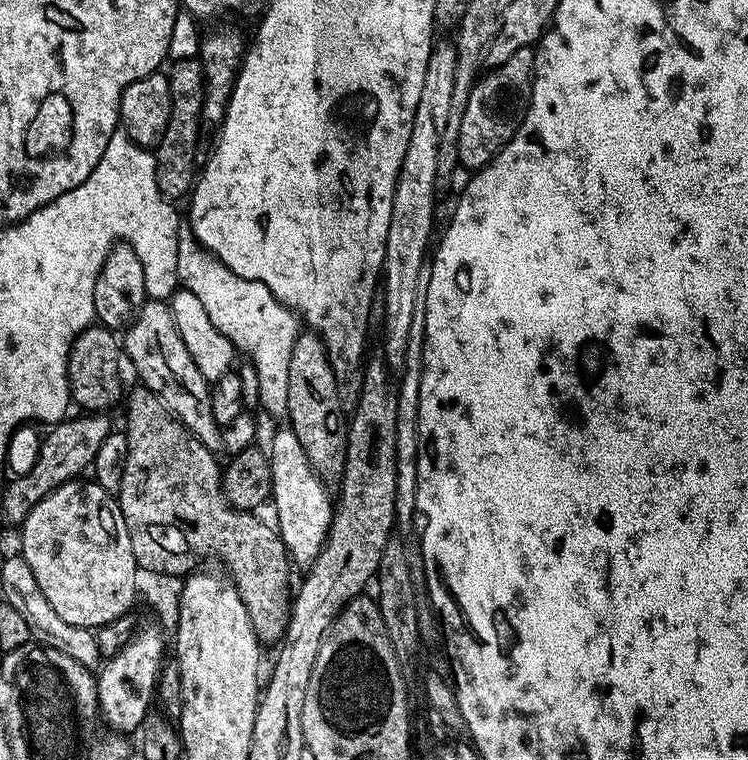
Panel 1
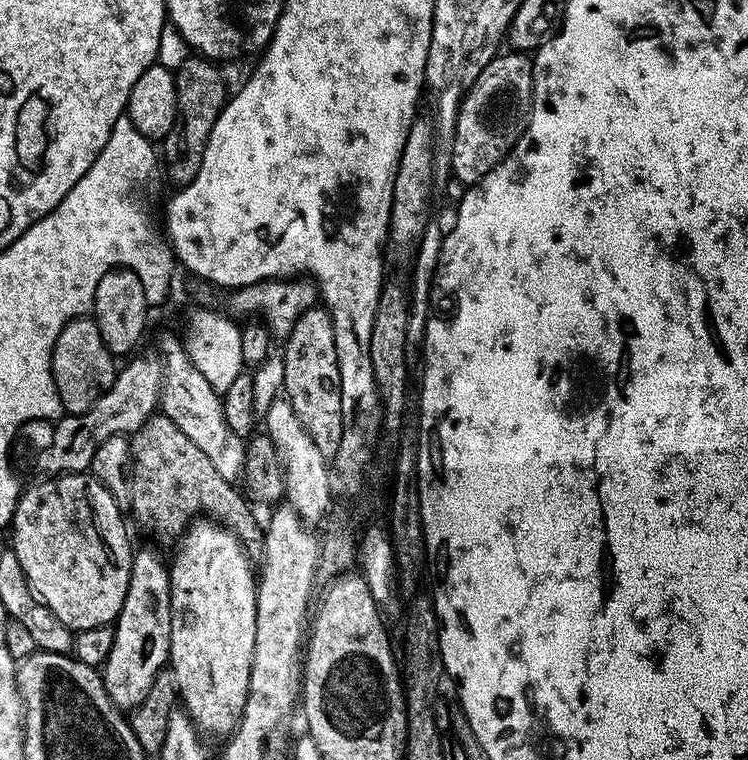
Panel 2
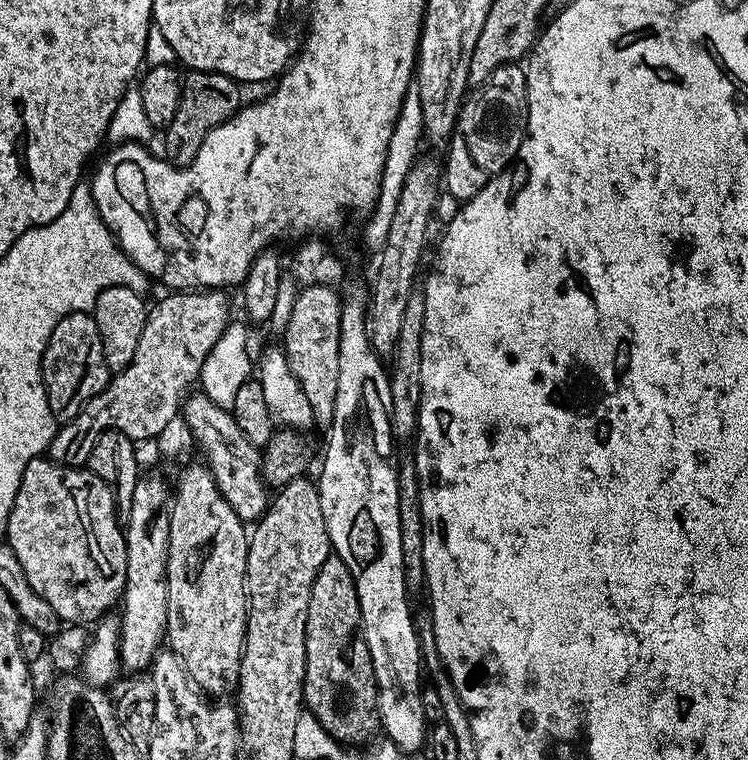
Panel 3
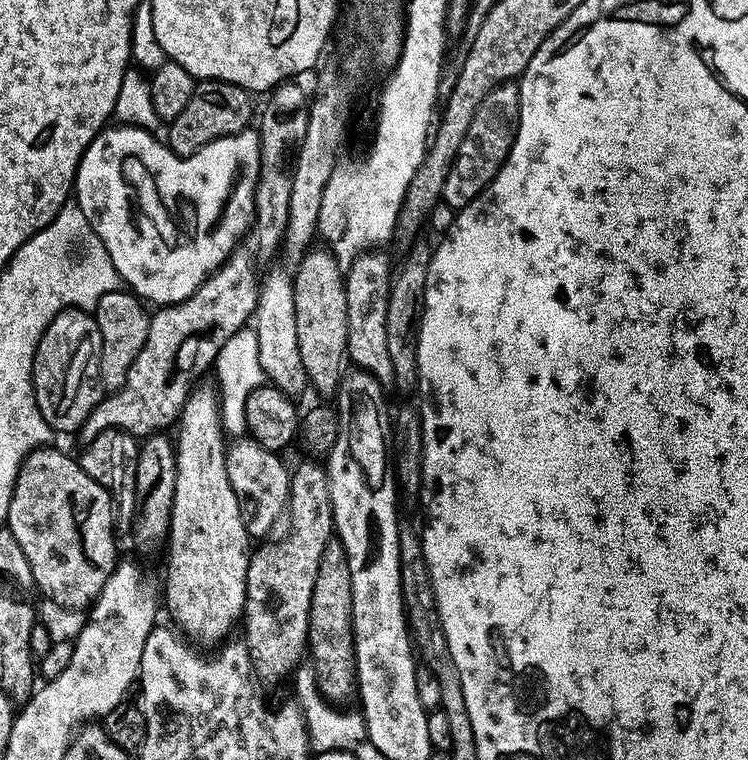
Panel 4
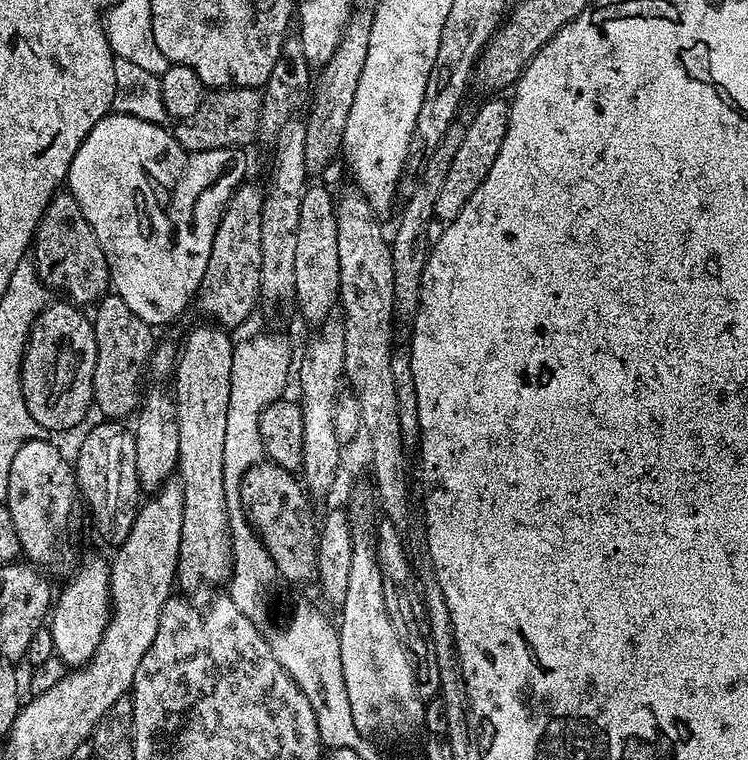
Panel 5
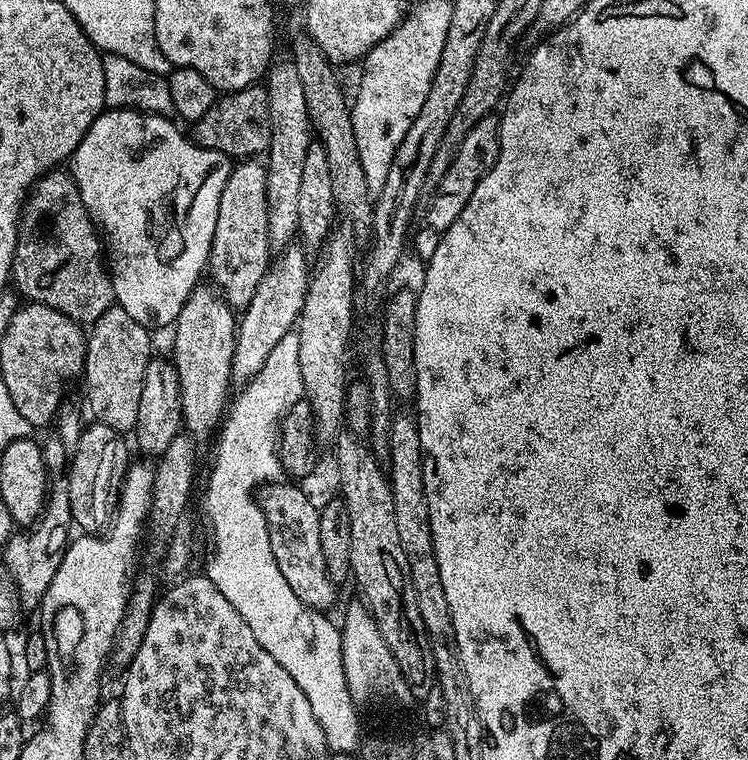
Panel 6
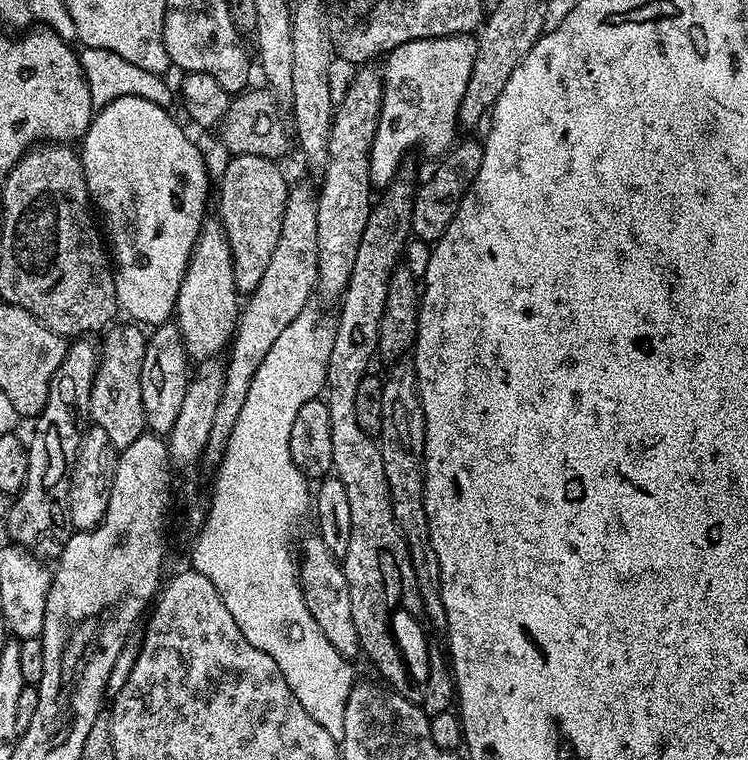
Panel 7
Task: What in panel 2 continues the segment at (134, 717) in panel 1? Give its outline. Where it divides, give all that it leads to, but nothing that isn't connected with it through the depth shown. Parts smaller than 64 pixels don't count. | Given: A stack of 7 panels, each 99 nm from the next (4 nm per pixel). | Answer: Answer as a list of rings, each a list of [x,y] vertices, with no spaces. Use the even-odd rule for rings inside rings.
[[[144,548],[132,557],[129,589],[114,623],[114,646],[104,659],[104,689],[112,704],[121,710],[137,708],[150,694],[150,688],[169,663],[172,629],[172,581],[170,568],[152,548]]]

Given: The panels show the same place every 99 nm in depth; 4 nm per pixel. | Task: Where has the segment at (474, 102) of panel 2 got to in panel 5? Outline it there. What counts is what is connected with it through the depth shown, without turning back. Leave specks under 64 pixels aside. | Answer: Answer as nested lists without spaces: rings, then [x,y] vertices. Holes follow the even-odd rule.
[[[488,98],[488,101],[467,121],[466,138],[462,138],[462,147],[454,154],[454,162],[450,162],[450,171],[446,173],[446,182],[442,182],[442,191],[438,193],[435,219],[445,222],[458,218],[462,214],[462,206],[470,202],[474,190],[482,186],[486,174],[490,174],[490,166],[494,166],[494,158],[498,158],[498,150],[502,150],[502,142],[506,142],[508,114],[510,104],[507,99]]]

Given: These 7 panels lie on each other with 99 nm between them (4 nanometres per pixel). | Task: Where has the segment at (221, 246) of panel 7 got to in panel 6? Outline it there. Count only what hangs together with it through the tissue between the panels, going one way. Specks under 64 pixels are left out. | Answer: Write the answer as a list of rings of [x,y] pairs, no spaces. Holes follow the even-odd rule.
[[[212,286],[204,287],[196,287],[182,306],[174,325],[176,341],[170,353],[180,379],[180,401],[184,415],[182,428],[197,442],[208,440],[211,436],[213,439],[229,407],[228,386],[233,383],[231,360],[234,358],[238,325],[233,309],[229,308],[219,291]]]

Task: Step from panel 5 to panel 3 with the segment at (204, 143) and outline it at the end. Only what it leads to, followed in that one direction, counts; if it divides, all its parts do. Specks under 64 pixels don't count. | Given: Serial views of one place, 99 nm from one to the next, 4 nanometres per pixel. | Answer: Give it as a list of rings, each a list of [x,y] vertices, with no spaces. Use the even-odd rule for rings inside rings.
[[[195,70],[189,71],[187,75],[182,80],[178,114],[174,114],[174,122],[170,122],[163,133],[164,140],[168,143],[163,155],[168,163],[176,165],[177,168],[187,168],[189,164],[192,164],[206,134],[210,134],[214,126],[226,123],[242,107],[241,85],[231,80],[229,76]]]

